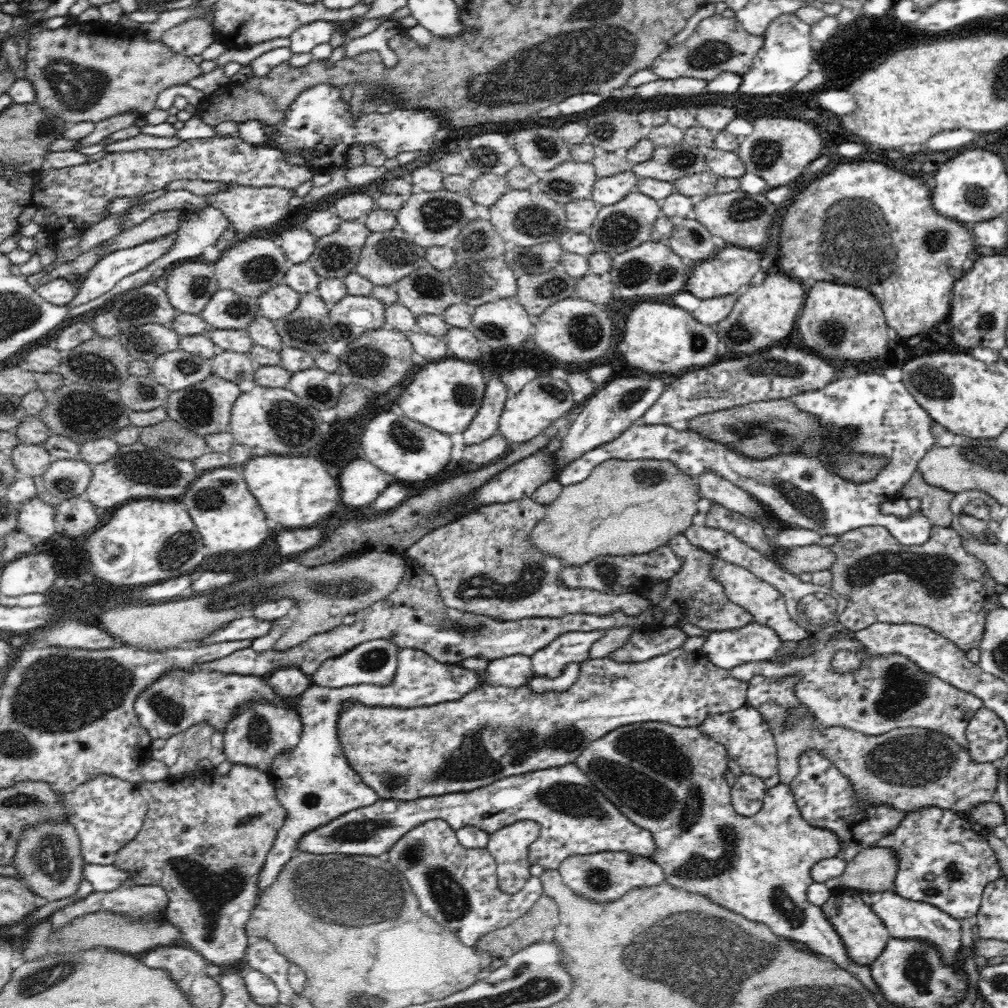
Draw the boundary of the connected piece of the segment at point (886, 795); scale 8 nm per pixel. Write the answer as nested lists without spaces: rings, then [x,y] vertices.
[[[760,704],[758,710],[763,714],[770,725],[772,735],[777,744],[777,761],[780,782],[789,785],[799,771],[799,756],[805,750],[818,749],[826,759],[830,759],[838,770],[852,783],[852,791],[858,793],[860,807],[868,805],[890,805],[898,810],[910,811],[937,806],[938,808],[965,813],[976,805],[993,800],[998,784],[998,766],[996,762],[978,763],[972,761],[968,747],[962,748],[960,743],[946,734],[915,727],[900,728],[881,736],[866,736],[846,729],[844,726],[823,726],[815,715],[808,710],[792,729],[785,726],[789,717],[789,708],[779,704]]]

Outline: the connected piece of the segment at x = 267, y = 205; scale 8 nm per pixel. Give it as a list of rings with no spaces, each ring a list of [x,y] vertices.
[[[232,185],[227,189],[204,197],[210,207],[218,209],[228,217],[228,220],[236,227],[237,232],[250,235],[257,228],[271,227],[275,222],[284,218],[289,210],[288,202],[292,196],[295,196],[295,189],[286,187]]]

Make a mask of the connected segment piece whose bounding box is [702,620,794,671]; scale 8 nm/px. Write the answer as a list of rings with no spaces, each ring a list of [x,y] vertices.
[[[752,621],[742,628],[736,628],[736,630],[722,630],[722,631],[713,631],[707,636],[705,643],[703,644],[703,651],[708,655],[708,658],[718,667],[726,669],[727,671],[730,668],[740,666],[746,662],[766,662],[766,660],[779,661],[779,656],[777,656],[778,650],[782,648],[783,645],[793,645],[794,643],[785,643],[780,639],[778,633],[772,630],[772,628],[764,626],[756,621]]]

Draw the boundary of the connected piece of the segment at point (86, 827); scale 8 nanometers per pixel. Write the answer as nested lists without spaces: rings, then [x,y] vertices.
[[[99,774],[67,794],[72,807],[69,821],[81,840],[81,855],[88,864],[113,864],[117,852],[140,832],[147,814],[147,800],[141,796],[138,784],[108,774]]]

